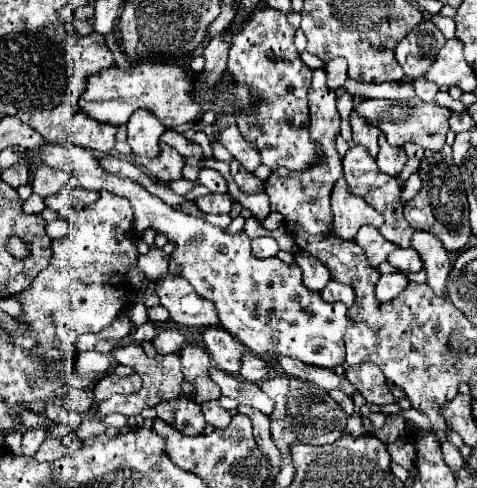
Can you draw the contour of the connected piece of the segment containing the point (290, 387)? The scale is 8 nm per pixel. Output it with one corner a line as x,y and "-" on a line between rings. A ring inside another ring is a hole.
277,375
269,377
259,383
261,391
275,401
275,411
269,415
271,419
271,437
281,451
281,459
285,455
291,457
291,447
295,443
307,443
307,445
327,445
341,437
341,429
347,423
347,417
343,409
329,397
327,391
303,383
301,379
291,379
289,375

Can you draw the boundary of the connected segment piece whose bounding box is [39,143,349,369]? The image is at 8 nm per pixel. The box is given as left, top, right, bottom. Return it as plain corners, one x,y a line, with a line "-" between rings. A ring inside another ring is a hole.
45,143
39,151
39,157
49,167
77,177
79,183
91,191
107,189
127,197
135,215
132,227
135,237
142,236
147,229
155,229
175,243
175,251
169,259
169,273
185,277
195,291
203,295
203,299
211,299
221,327
237,337
251,353
269,357
271,361
275,361
275,355
283,355
299,359
307,365
329,369
345,361
343,331
349,325
347,307
343,303
325,303
319,293
303,287
301,271
295,263
289,265
277,257
255,257
251,253
251,239
245,233
231,235
203,219
167,207
159,197
151,195
145,187
139,187
139,183
133,179
107,175
107,171
99,167
99,159
93,155
93,151
75,147
75,143

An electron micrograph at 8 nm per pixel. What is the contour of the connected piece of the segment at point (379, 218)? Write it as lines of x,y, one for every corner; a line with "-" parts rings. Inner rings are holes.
339,179
331,193
331,205
333,205
333,231
341,239
353,239
359,227
383,225
383,215
379,215
371,205
363,201
363,197
351,195
347,191
345,179

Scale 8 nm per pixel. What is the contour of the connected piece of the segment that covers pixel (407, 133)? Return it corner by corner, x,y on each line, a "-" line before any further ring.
413,97
409,101
391,101
391,99
365,99
359,105
355,105
355,111
361,117
373,115
373,125
381,129
381,133
387,137
387,143
401,147
403,143
417,143
423,149
431,151
441,151
445,145
445,133
449,131
447,117
449,109
431,103
421,101
419,97

